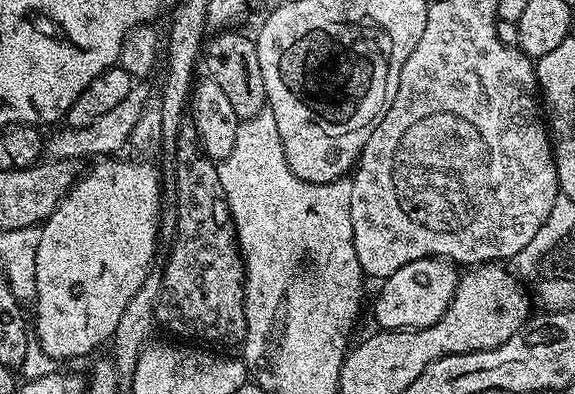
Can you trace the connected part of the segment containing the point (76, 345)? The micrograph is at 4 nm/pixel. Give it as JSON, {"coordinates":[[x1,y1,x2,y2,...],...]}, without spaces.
{"coordinates":[[103,157,91,172,80,174,75,183,67,191,67,196,57,205,57,209,42,224,40,233,40,244,37,245,36,257,36,295,33,300,35,307,35,325,33,321,33,335,38,340,41,349,56,361,63,359,79,359,90,351,95,351,103,342,105,344,112,338,114,330,117,329,121,313,125,312,130,298,139,290,147,275,152,274,151,262,155,259,155,242,161,239,161,208,165,199,161,194,160,168,151,161,139,161,134,163,131,159,122,157]]}

